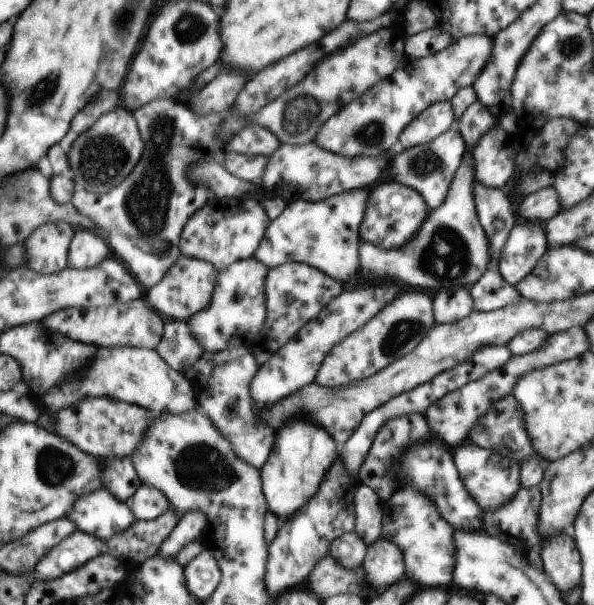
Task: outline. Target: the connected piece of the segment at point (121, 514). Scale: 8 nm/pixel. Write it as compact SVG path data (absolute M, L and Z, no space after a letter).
M106 487L84 493L65 518L74 523L76 530L102 540L126 532L135 519L128 503L118 501Z

